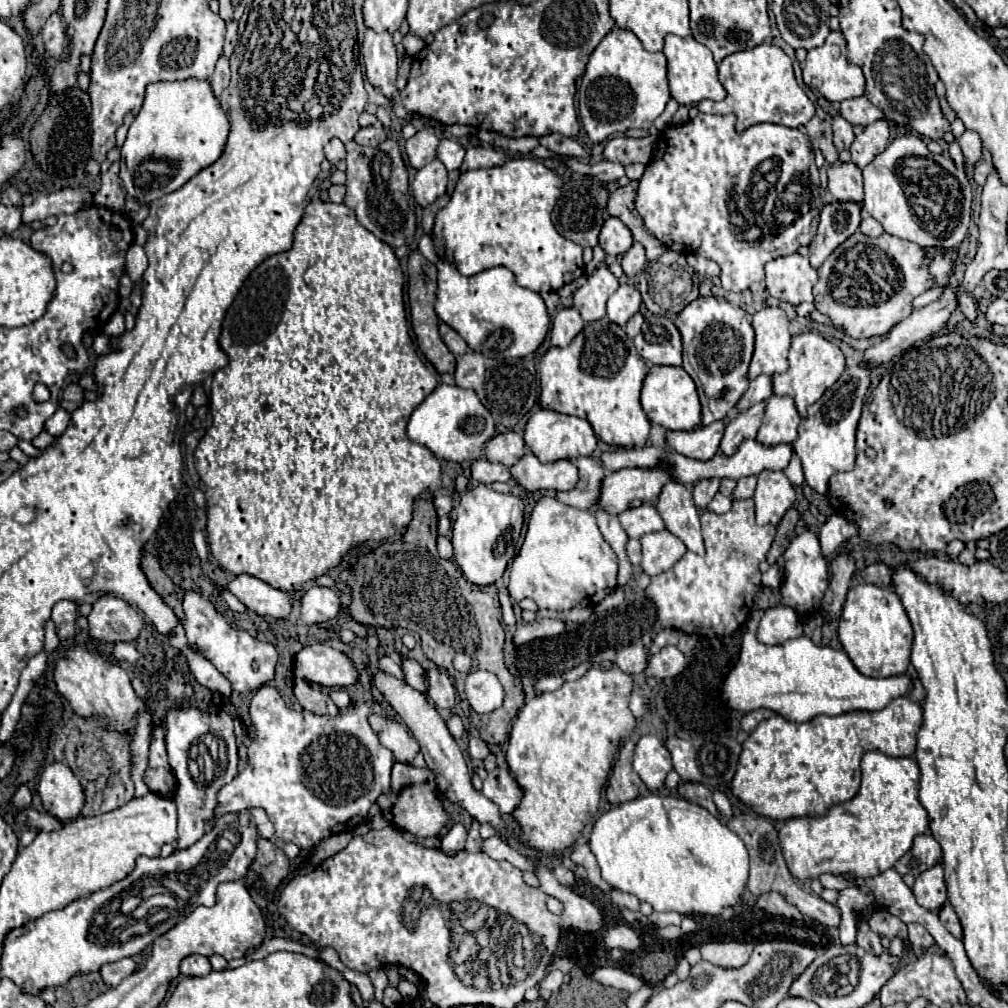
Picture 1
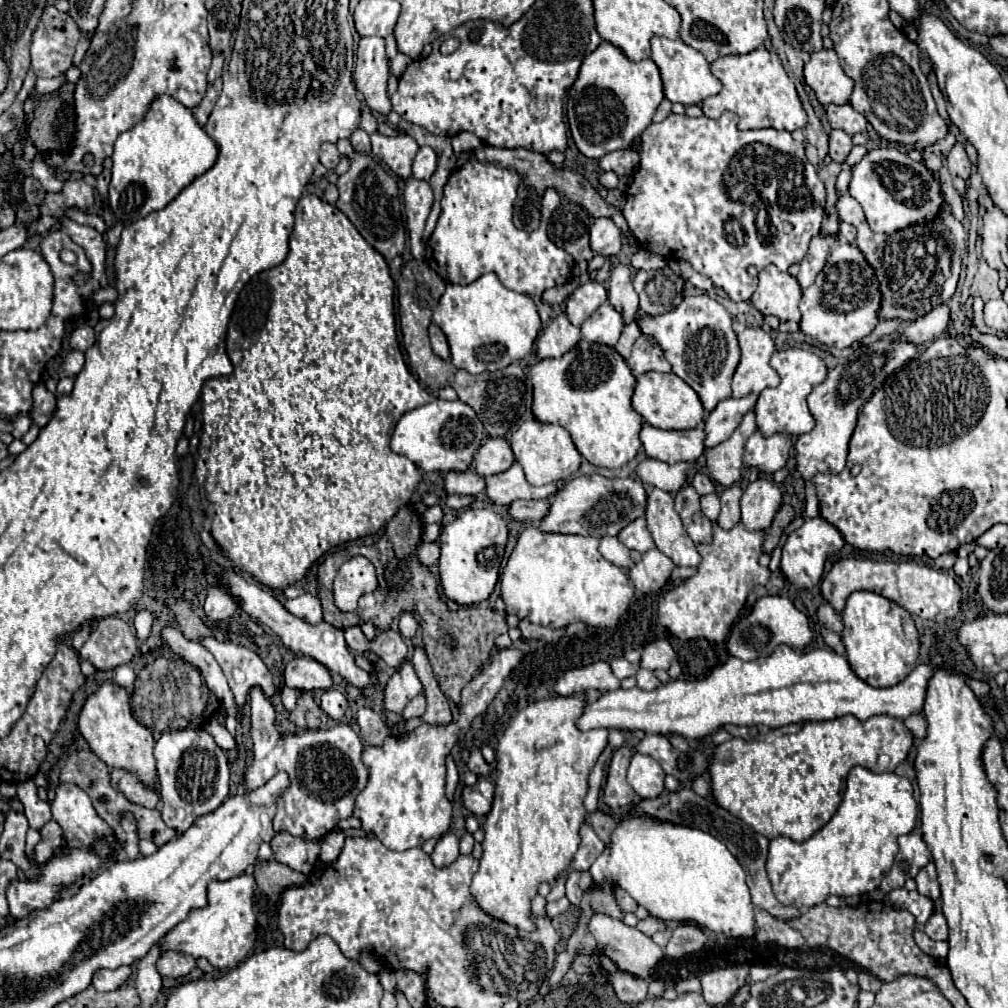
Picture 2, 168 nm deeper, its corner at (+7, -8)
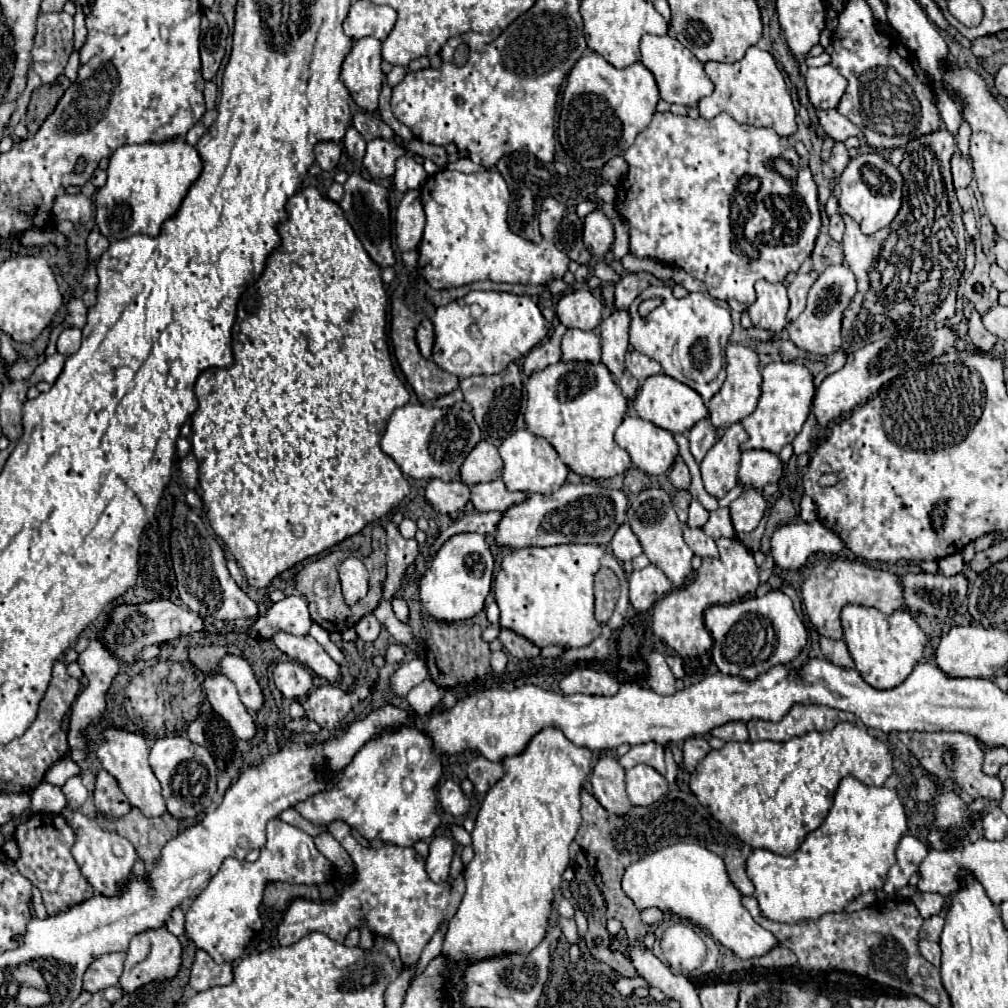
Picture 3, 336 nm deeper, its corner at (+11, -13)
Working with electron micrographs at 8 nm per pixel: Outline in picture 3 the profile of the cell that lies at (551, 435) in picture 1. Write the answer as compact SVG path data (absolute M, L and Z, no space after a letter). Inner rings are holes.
M517 430L507 436L499 446L499 456L503 460L503 482L509 492L527 492L527 494L553 494L557 492L569 474L569 468L563 464L559 454L549 446L545 438L533 436L529 430Z

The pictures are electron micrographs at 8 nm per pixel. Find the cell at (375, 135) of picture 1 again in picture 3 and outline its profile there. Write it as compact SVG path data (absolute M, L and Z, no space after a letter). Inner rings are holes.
M353 126L347 128L347 134L343 138L343 146L345 146L347 154L355 160L361 160L365 156L365 140Z

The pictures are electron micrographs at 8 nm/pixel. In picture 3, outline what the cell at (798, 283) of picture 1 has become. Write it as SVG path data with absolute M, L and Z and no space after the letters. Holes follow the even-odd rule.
M759 280L755 282L755 290L757 300L747 310L753 326L761 330L781 332L787 326L785 314L789 310L789 298L785 286Z

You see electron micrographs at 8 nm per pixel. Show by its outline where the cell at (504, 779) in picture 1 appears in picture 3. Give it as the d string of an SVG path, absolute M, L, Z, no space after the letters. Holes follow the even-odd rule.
M443 780L437 784L435 788L435 794L437 794L437 800L439 800L439 806L441 810L451 816L463 816L469 812L471 808L471 802L469 798L461 792L461 786L453 780Z

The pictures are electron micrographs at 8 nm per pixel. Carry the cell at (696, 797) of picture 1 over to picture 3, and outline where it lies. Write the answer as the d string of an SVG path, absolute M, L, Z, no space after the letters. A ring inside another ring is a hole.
M581 788L581 816L583 816L583 822L577 830L575 842L581 846L581 850L587 852L587 858L595 860L595 868L601 874L601 880L605 886L601 888L601 892L607 904L607 918L617 918L623 924L629 942L643 940L649 926L641 920L639 910L633 906L631 898L621 890L621 878L627 866L653 854L653 850L659 850L677 842L691 842L691 844L705 846L707 850L715 852L717 856L725 860L727 876L735 884L735 888L741 894L753 896L753 884L749 882L745 874L745 858L751 854L751 848L739 838L735 838L733 834L729 834L729 830L721 826L687 790L673 788L663 800L651 806L645 806L645 808L633 806L631 812L627 812L627 816L611 816L607 810L601 808L601 804L595 800L593 794Z

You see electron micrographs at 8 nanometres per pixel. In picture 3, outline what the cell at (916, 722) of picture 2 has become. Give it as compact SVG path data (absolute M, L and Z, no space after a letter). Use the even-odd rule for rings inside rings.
M899 732L899 740L915 754L915 758L921 762L921 766L941 778L941 780L951 780L955 782L961 790L965 790L971 798L989 798L989 800L1001 800L1003 798L1003 786L995 776L987 776L981 772L981 758L983 758L983 748L977 738L969 734L959 734L959 732ZM945 752L953 754L953 768L947 768L943 756Z

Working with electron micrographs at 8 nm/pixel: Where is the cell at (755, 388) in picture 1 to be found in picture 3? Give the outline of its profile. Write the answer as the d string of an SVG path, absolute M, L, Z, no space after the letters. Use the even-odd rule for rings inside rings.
M709 418L701 420L699 424L695 424L695 426L691 428L691 432L689 432L689 442L691 442L691 454L693 454L695 462L699 464L699 462L705 458L707 450L717 442L717 434L715 434L715 428L711 426Z

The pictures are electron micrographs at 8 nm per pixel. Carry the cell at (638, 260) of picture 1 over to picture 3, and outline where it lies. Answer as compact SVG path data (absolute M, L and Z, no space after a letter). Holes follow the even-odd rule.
M615 310L599 326L601 330L601 362L609 368L615 380L621 378L625 370L625 354L629 346L629 314L625 310Z

